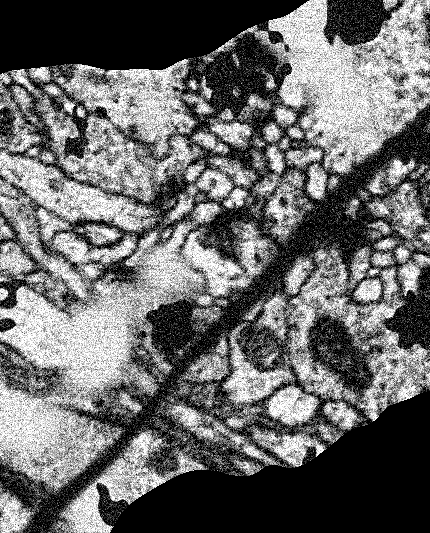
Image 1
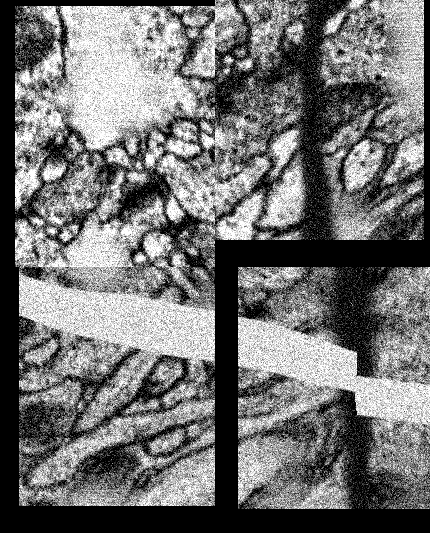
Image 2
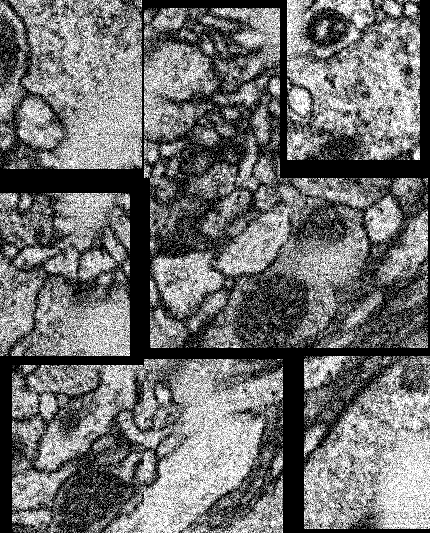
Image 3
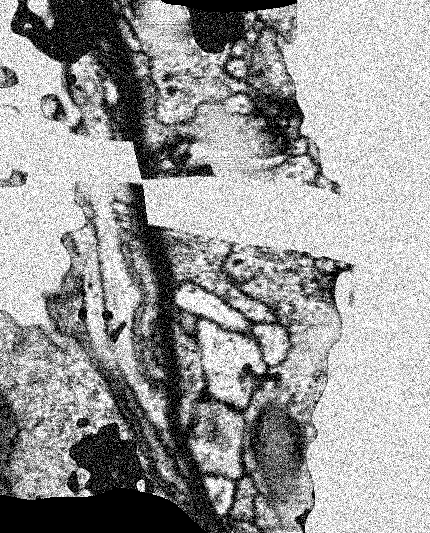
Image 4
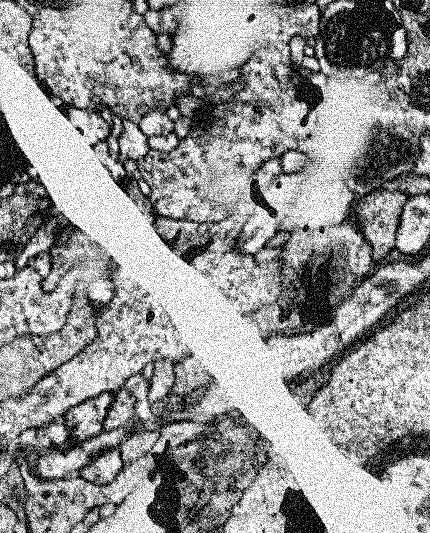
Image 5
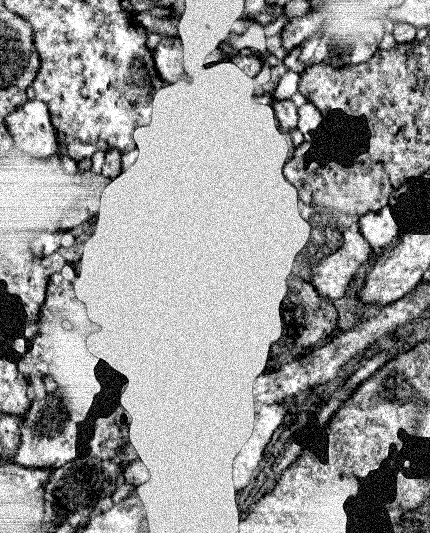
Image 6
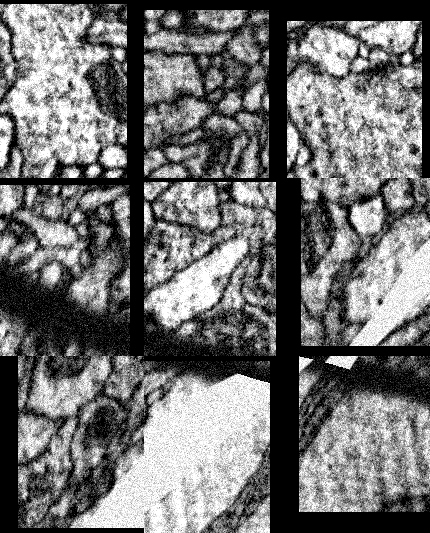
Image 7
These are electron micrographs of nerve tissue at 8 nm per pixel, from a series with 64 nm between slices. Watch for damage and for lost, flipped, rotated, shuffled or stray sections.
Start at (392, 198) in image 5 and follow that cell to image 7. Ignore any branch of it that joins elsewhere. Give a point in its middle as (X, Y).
(317, 243)

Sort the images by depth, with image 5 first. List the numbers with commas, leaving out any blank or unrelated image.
5, 4, 2, 1, 3, 6, 7

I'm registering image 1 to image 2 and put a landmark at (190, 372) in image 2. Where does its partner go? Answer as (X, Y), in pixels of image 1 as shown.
(101, 249)

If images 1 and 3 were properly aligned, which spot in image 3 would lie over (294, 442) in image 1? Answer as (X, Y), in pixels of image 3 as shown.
(422, 229)

